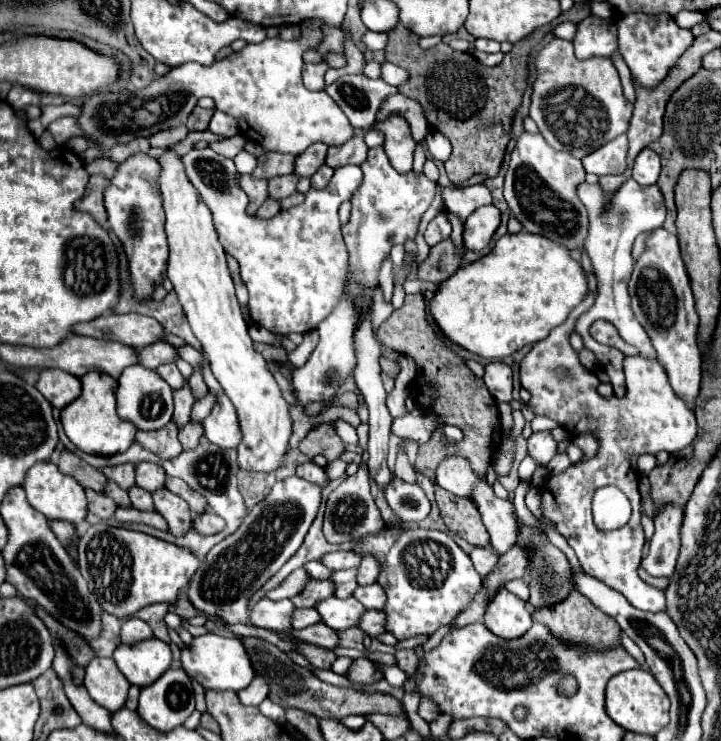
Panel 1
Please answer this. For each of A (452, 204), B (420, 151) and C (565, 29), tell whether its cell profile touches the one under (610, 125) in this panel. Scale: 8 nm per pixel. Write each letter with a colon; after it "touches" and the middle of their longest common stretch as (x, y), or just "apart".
A: apart
B: apart
C: touches (563, 38)

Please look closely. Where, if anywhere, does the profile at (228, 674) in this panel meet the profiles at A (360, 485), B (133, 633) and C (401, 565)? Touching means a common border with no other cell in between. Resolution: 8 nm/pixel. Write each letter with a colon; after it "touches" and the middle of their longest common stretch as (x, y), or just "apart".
A: apart
B: apart
C: apart

